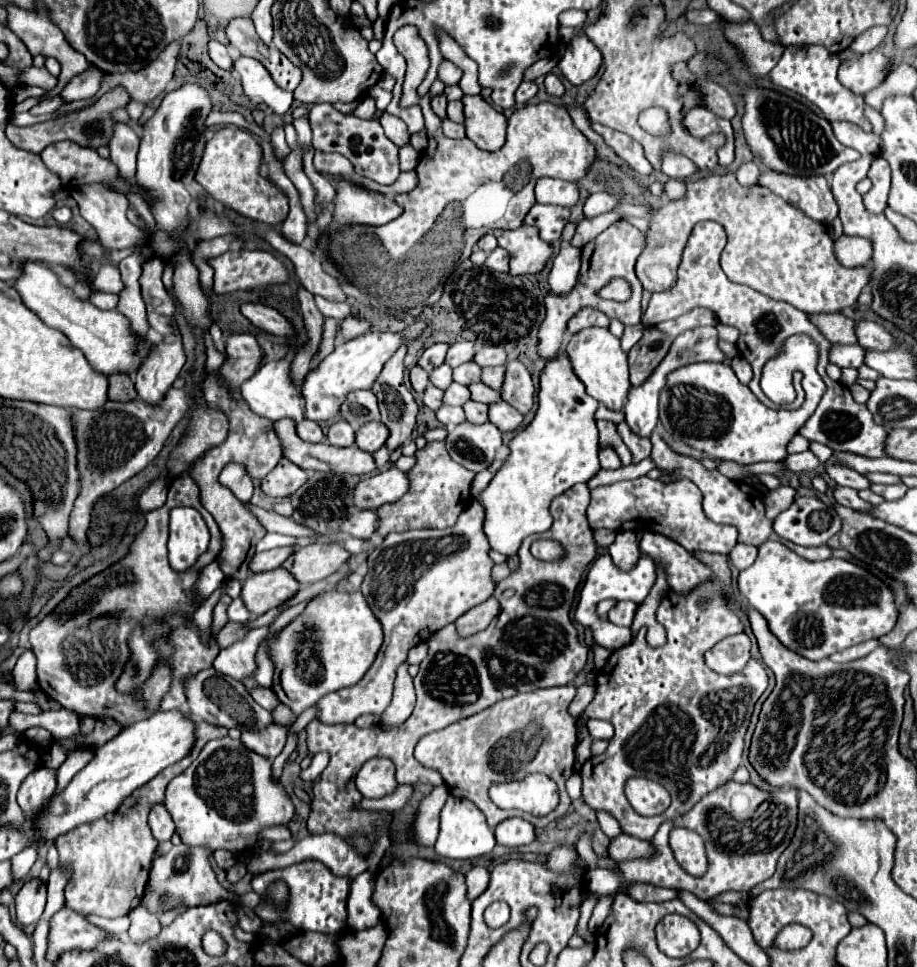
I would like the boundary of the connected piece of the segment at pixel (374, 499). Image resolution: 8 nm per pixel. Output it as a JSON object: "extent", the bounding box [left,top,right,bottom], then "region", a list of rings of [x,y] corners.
{"extent":[353,467,409,509],"region":[[[391,467],[363,479],[353,493],[353,503],[359,509],[379,509],[385,503],[397,501],[409,491],[407,471]]]}

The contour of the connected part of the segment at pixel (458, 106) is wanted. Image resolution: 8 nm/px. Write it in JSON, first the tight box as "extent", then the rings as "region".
{"extent":[447,101,463,123],"region":[[[449,101],[447,105],[447,117],[455,123],[463,123],[463,103],[461,101]]]}

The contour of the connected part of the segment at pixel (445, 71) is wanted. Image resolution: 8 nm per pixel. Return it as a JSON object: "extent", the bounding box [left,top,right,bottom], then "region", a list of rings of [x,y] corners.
{"extent":[439,61,461,85],"region":[[[443,61],[441,63],[441,69],[439,69],[439,79],[445,83],[445,85],[457,85],[459,79],[461,79],[461,69],[455,67],[451,61]]]}

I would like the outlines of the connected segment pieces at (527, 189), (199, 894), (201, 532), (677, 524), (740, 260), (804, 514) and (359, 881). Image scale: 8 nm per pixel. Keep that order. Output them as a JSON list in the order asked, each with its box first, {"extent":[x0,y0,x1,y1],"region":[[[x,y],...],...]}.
[{"extent":[317,95,595,319],"region":[[[429,95],[417,99],[423,109],[425,127],[429,131],[429,145],[421,153],[421,161],[417,165],[417,187],[409,193],[397,195],[395,203],[403,207],[401,217],[373,227],[373,225],[345,225],[337,229],[331,223],[327,235],[319,235],[317,249],[329,257],[349,279],[351,285],[361,289],[367,295],[367,305],[387,317],[401,319],[403,315],[417,317],[427,299],[435,293],[435,301],[443,295],[443,285],[449,279],[451,271],[459,267],[465,259],[471,257],[473,245],[487,233],[495,229],[517,229],[523,225],[523,217],[529,207],[535,205],[535,181],[541,177],[559,177],[565,181],[579,181],[587,171],[595,155],[595,147],[587,141],[587,137],[573,125],[573,119],[567,115],[565,107],[557,107],[553,103],[539,105],[523,105],[513,111],[507,127],[505,145],[495,151],[481,151],[473,141],[453,141],[443,135],[441,119],[433,117]]]},{"extent":[143,843,239,915],"region":[[[185,843],[175,845],[167,855],[157,857],[153,861],[153,869],[149,873],[149,883],[145,889],[143,905],[149,913],[161,915],[165,911],[177,909],[177,907],[193,907],[193,905],[209,905],[217,901],[239,901],[237,895],[233,895],[229,889],[219,885],[211,865],[209,865],[209,851],[207,849],[191,849]]]},{"extent":[168,507,209,573],"region":[[[175,507],[170,512],[168,559],[177,573],[185,573],[207,551],[209,529],[193,507]]]},{"extent":[587,476,737,555],"region":[[[647,476],[631,481],[621,481],[613,485],[595,487],[591,491],[591,503],[587,507],[587,521],[591,529],[611,529],[611,531],[655,531],[661,533],[687,551],[707,551],[727,555],[737,545],[737,529],[733,525],[717,525],[705,517],[702,508],[703,493],[688,479],[664,484]]]},{"extent":[637,173,871,313],"region":[[[733,173],[727,175],[711,175],[699,181],[687,183],[687,197],[679,201],[669,201],[655,209],[653,219],[649,223],[647,231],[647,247],[645,253],[641,253],[637,261],[637,277],[643,285],[643,289],[655,293],[655,291],[667,291],[677,283],[677,263],[685,249],[687,237],[695,223],[699,221],[717,221],[727,231],[727,247],[721,253],[721,267],[725,275],[733,283],[749,285],[773,299],[787,301],[795,305],[797,309],[805,313],[841,313],[845,307],[853,305],[861,293],[861,289],[869,283],[869,269],[871,267],[859,267],[859,269],[847,269],[841,267],[833,255],[833,241],[827,235],[827,229],[823,223],[817,223],[799,209],[793,209],[789,203],[785,203],[781,197],[773,195],[769,189],[755,185],[755,187],[741,187]]]},{"extent":[773,497,841,547],"region":[[[797,497],[789,509],[781,511],[773,519],[773,531],[779,537],[789,539],[789,541],[793,541],[797,545],[803,545],[803,547],[825,545],[827,539],[839,531],[841,519],[837,517],[837,513],[833,513],[833,509],[827,507],[827,511],[831,515],[829,529],[815,531],[809,525],[809,515],[813,511],[817,511],[817,509],[823,509],[823,505],[819,505],[819,499],[817,497]]]},{"extent":[347,873,381,931],"region":[[[361,873],[353,879],[349,899],[347,899],[347,925],[353,931],[375,927],[381,921],[381,911],[371,901],[373,875]]]}]

